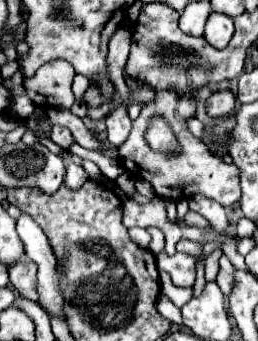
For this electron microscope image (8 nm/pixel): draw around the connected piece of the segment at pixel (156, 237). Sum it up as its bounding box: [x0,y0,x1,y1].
[147,226,163,252]

